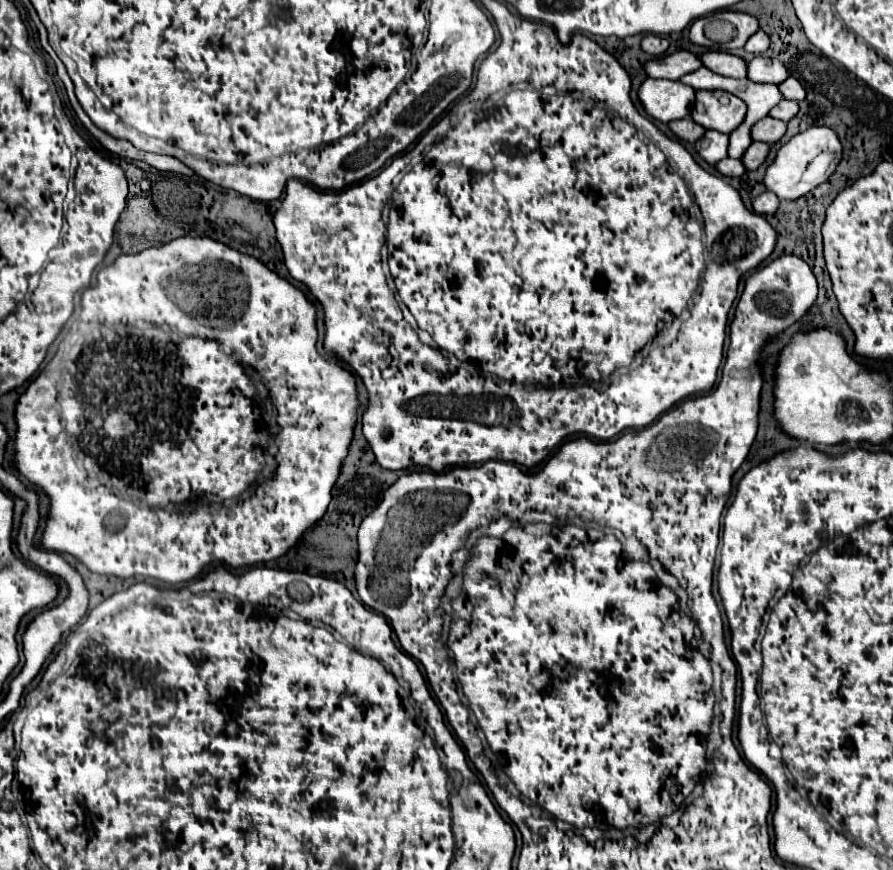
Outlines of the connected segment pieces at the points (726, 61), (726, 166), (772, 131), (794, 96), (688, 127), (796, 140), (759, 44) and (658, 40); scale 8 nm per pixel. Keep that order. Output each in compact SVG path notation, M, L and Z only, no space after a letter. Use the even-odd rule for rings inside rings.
M704 52L700 54L702 66L726 76L726 78L746 78L746 62L734 54L726 52Z
M724 158L722 162L714 164L714 168L718 170L720 176L726 176L726 178L740 178L746 172L744 164L740 160L734 160L734 158Z
M766 116L766 118L758 120L758 122L752 126L750 136L752 136L752 140L756 140L756 142L774 144L774 142L778 142L778 140L784 136L784 132L786 132L786 122L774 120L774 118Z
M786 78L784 82L780 82L778 84L778 88L780 88L780 94L782 94L782 98L786 98L786 100L794 100L794 102L802 102L804 100L804 96L806 96L806 90L800 86L800 82L796 80L796 78Z
M690 118L674 120L674 122L670 122L668 126L670 126L670 130L672 130L678 138L682 138L682 140L686 140L686 142L692 142L692 144L694 144L698 138L702 138L702 134L706 132L702 126L694 124Z
M812 126L778 148L774 162L766 168L764 186L768 192L774 192L780 200L796 200L820 186L822 182L826 182L830 174L836 170L840 158L842 144L836 132L826 126Z
M758 30L758 32L754 32L754 34L748 38L744 50L750 52L750 54L756 54L756 56L758 56L758 54L764 54L764 52L768 50L768 46L770 46L768 36L766 36L762 30Z
M646 34L642 38L642 50L646 54L652 54L652 56L660 56L664 54L668 48L668 40L662 38L662 36L656 36L656 34Z

